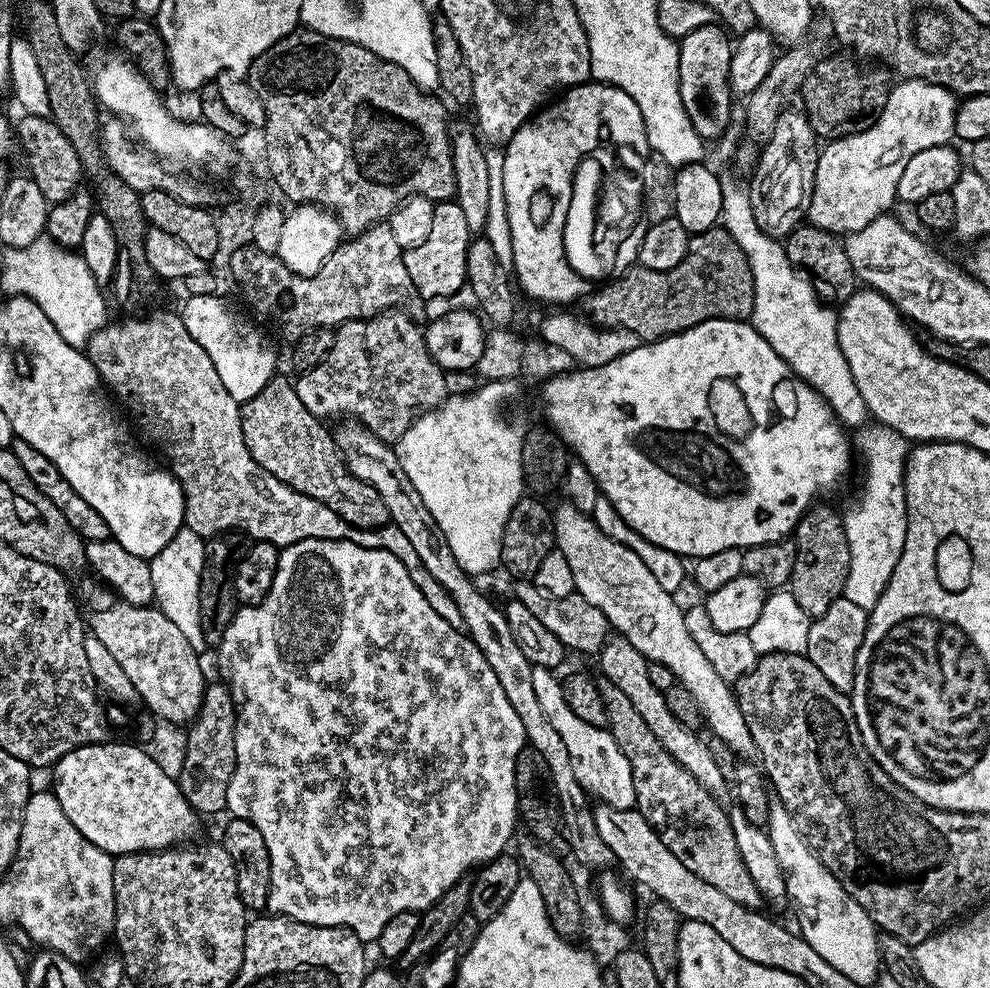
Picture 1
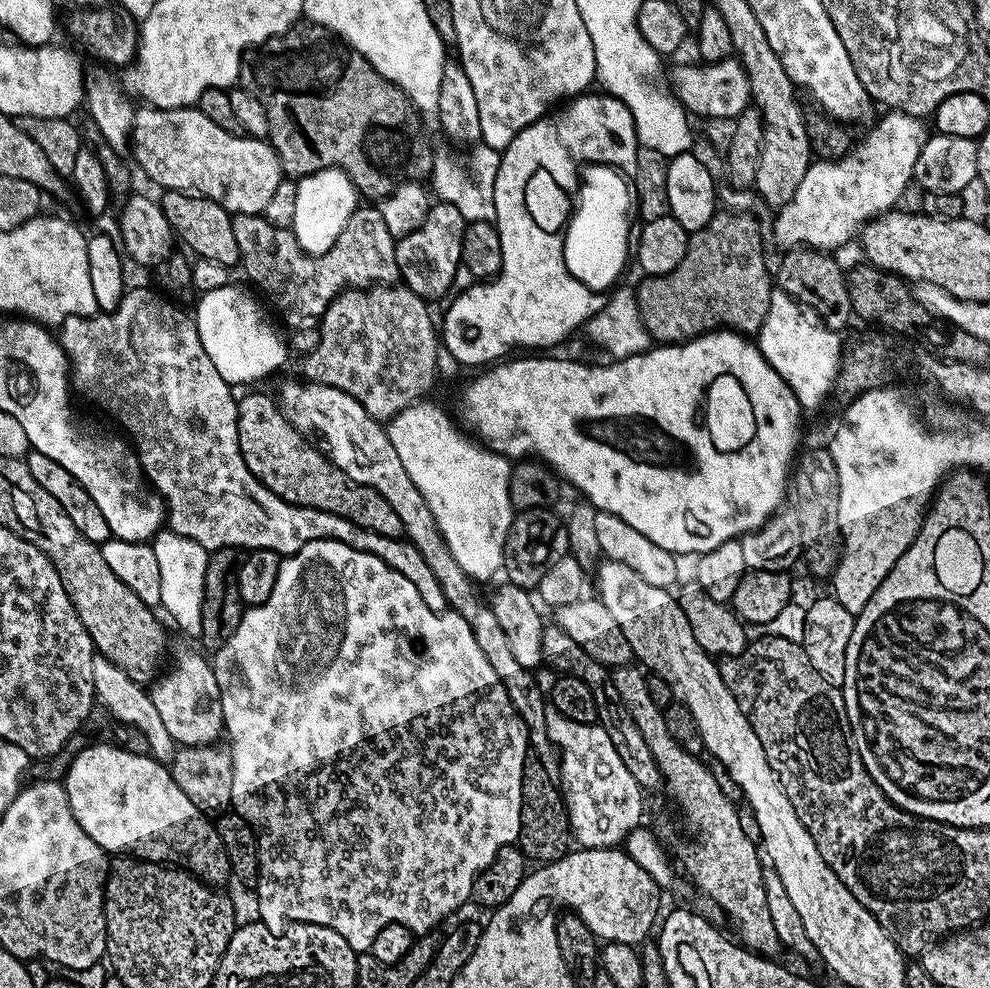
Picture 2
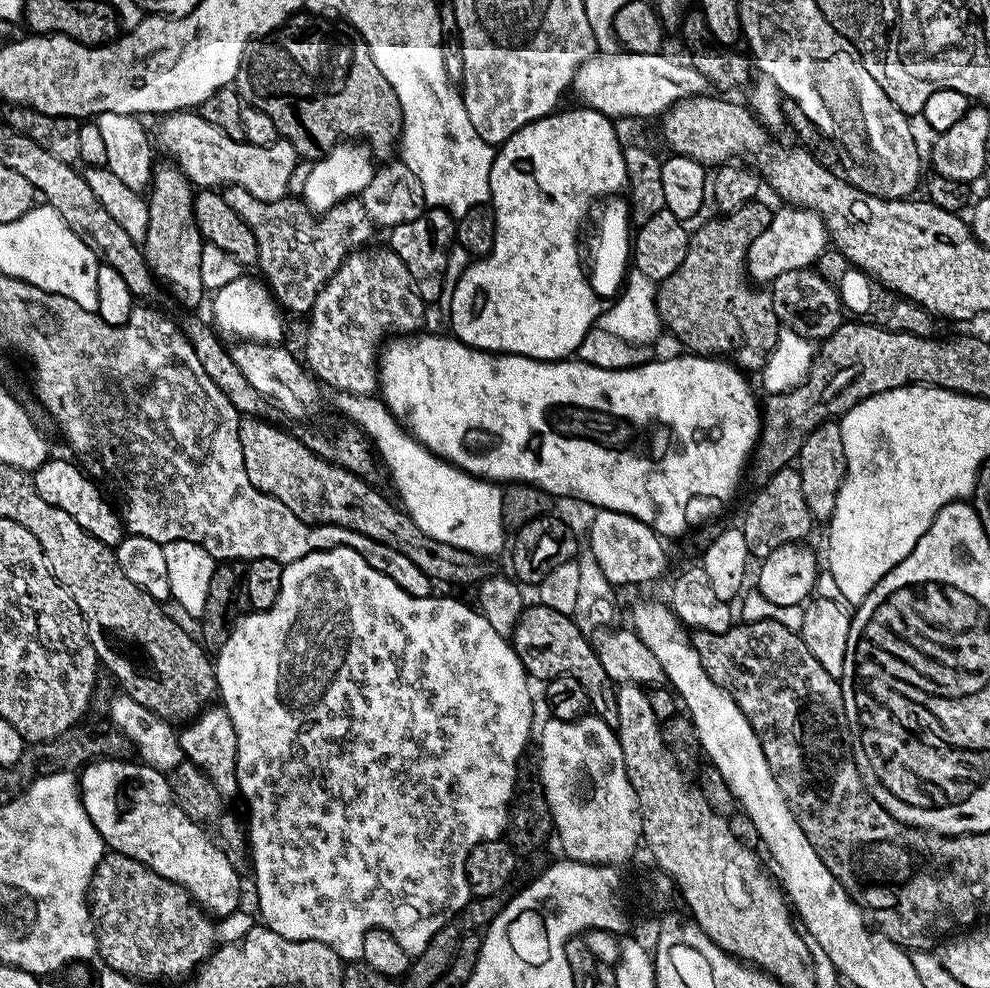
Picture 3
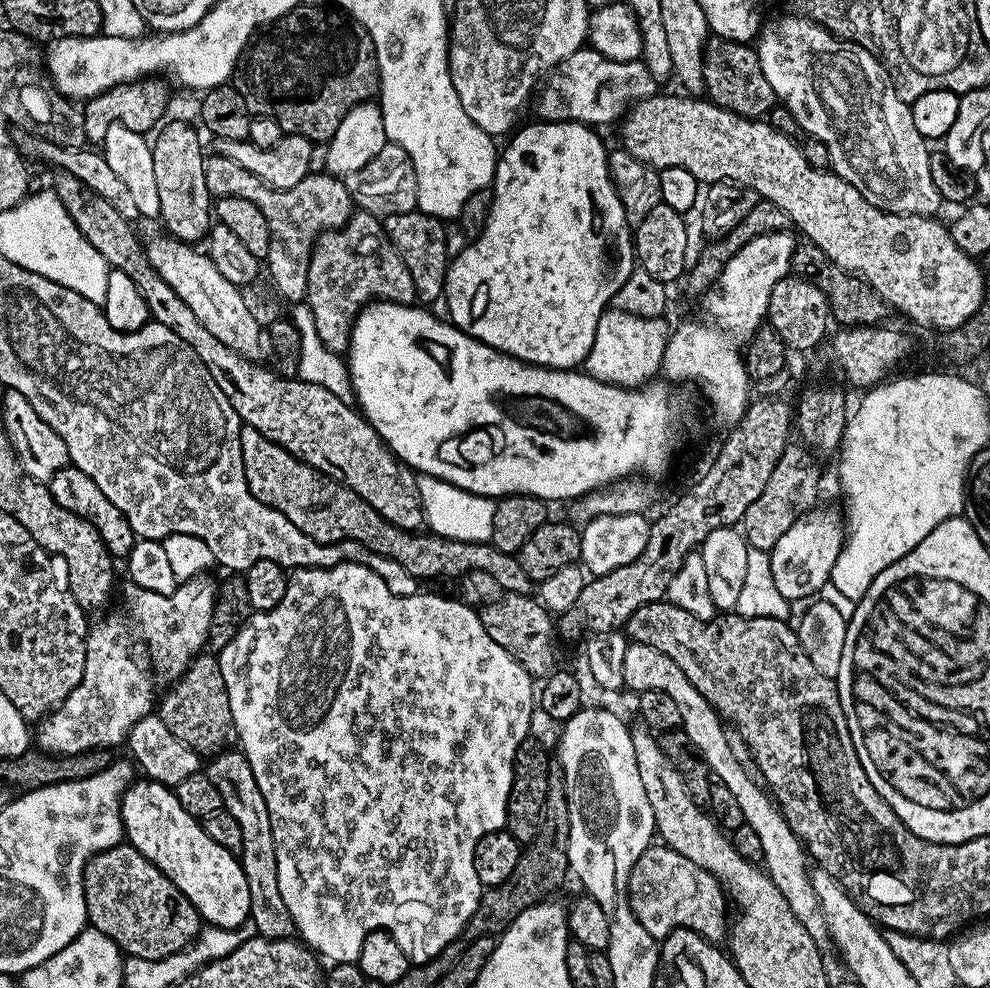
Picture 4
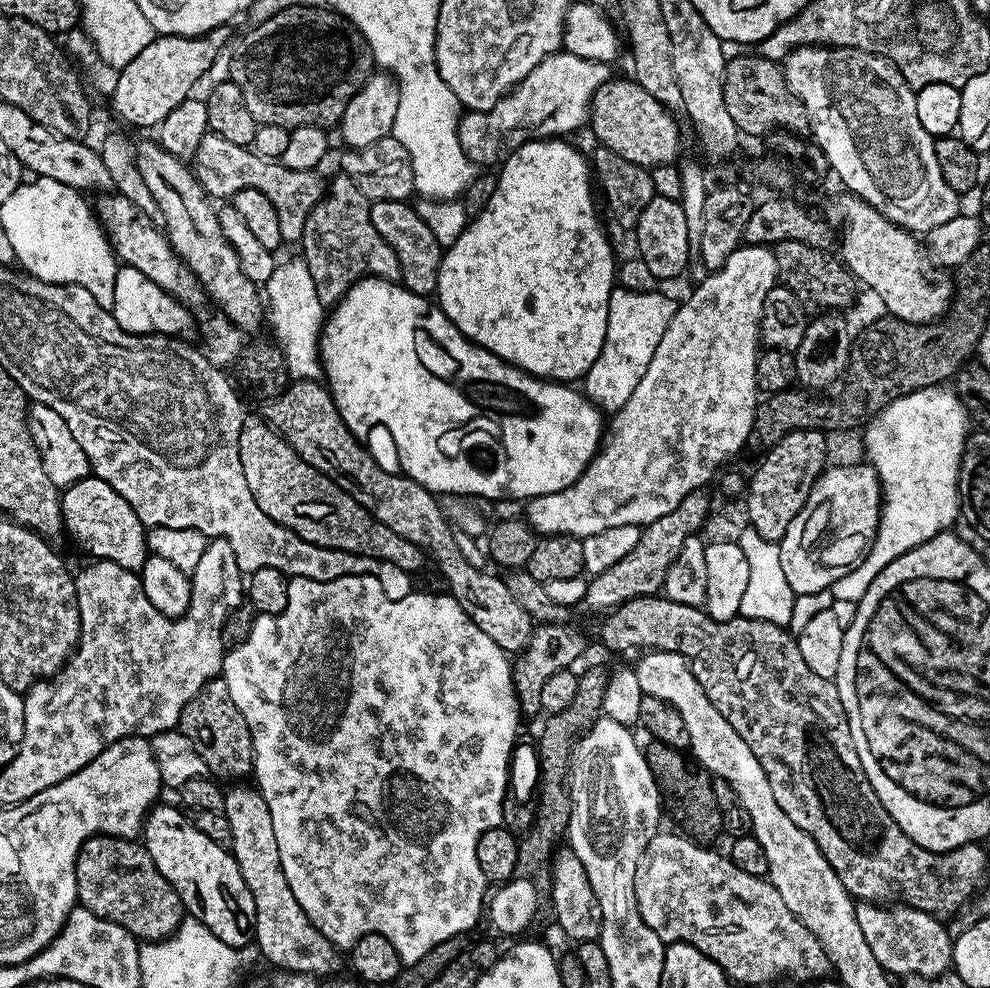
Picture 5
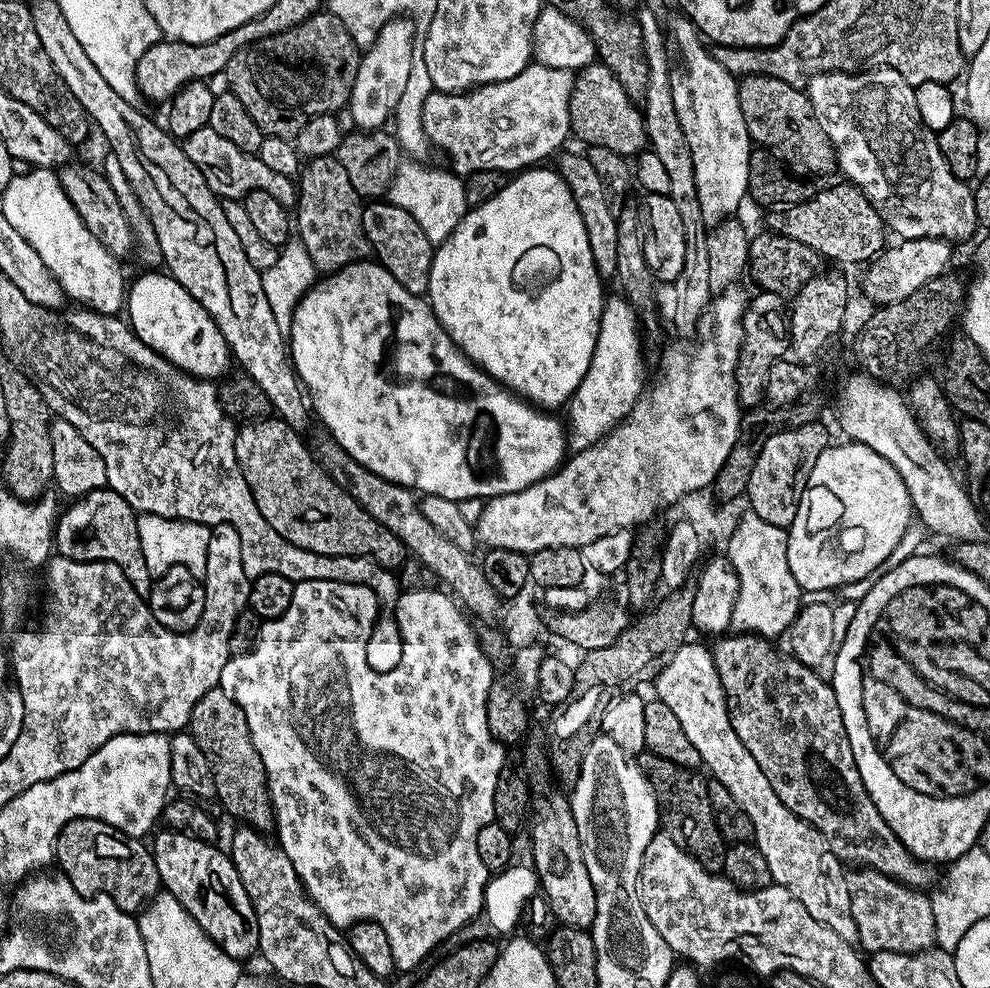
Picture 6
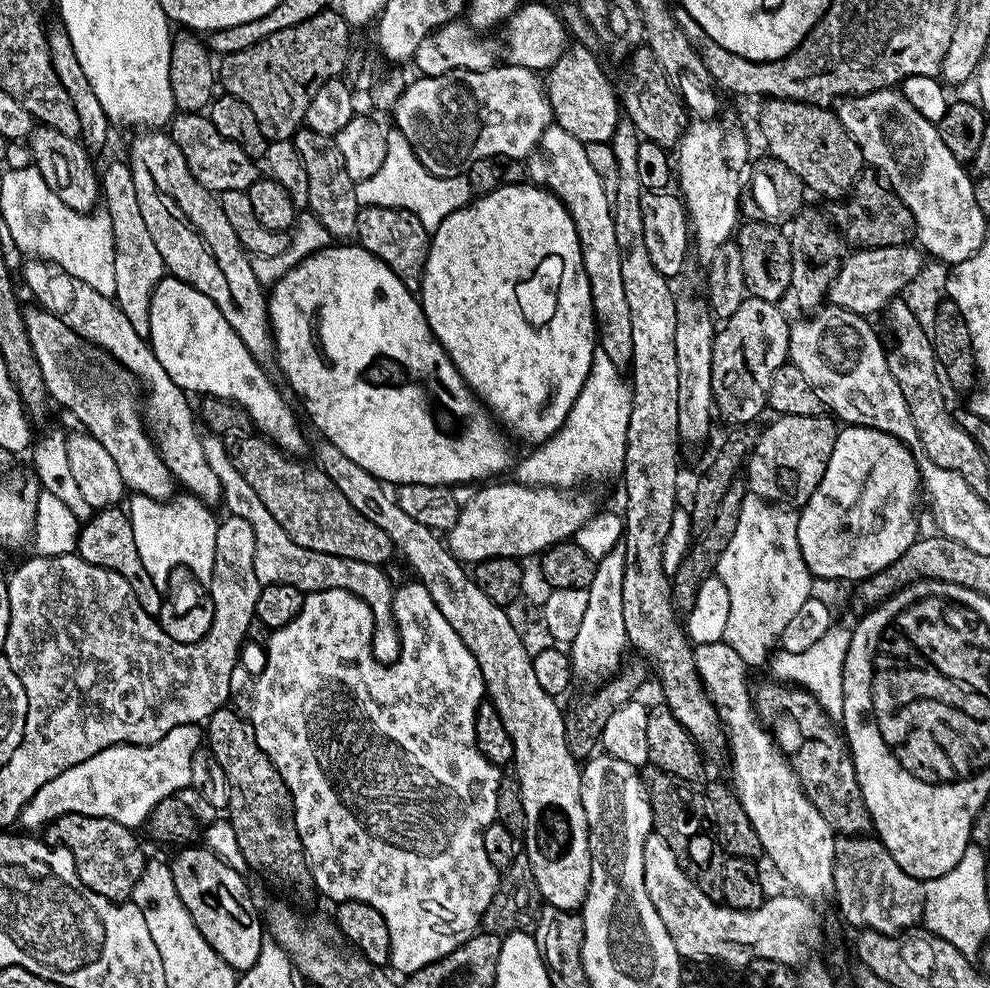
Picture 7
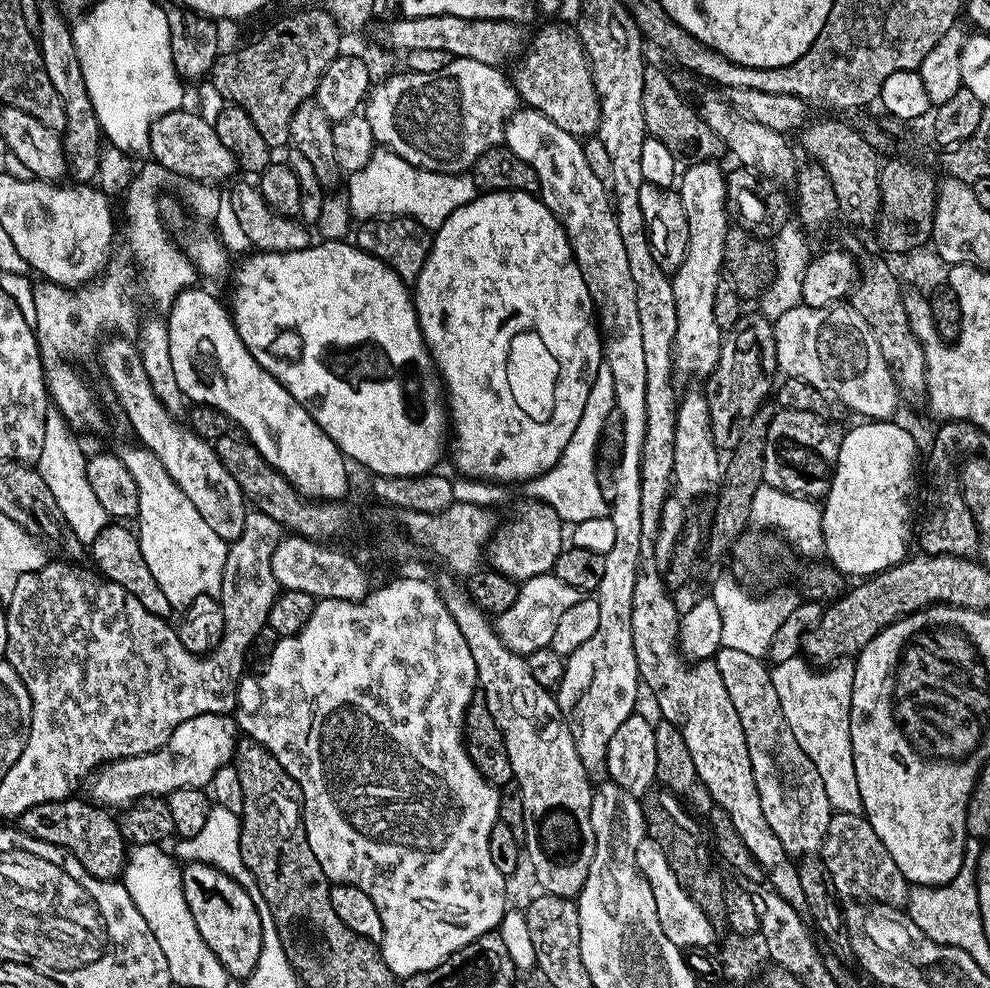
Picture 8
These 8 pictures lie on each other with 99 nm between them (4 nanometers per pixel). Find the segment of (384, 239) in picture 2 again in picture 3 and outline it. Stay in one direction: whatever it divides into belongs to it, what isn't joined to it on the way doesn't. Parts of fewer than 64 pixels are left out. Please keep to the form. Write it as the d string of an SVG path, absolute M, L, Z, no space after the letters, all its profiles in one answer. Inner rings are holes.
M237 184L227 185L222 195L226 206L254 230L260 251L259 275L279 307L289 308L292 314L311 313L314 298L318 298L322 286L326 286L328 279L336 273L336 267L344 261L350 249L363 249L374 231L370 214L366 214L366 206L362 206L359 198L342 200L317 218L300 198L262 202Z

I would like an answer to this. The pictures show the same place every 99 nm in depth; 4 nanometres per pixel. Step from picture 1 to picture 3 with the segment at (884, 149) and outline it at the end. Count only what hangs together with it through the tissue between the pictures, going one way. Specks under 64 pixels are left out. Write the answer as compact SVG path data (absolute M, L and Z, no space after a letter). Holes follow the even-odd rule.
M795 206L777 207L772 213L770 226L766 226L766 230L762 230L748 247L749 277L756 282L771 282L778 278L778 274L786 274L786 270L811 268L829 244L828 230L820 213Z

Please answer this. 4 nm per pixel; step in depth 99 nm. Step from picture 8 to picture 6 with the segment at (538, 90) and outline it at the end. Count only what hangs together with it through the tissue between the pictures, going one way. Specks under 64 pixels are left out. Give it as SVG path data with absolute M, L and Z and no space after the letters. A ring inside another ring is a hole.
M594 63L589 68L579 69L570 94L570 132L573 137L585 140L588 146L606 146L606 150L614 150L625 158L635 157L645 151L649 143L644 125L644 113L637 101L628 96L614 78L614 74L602 63Z

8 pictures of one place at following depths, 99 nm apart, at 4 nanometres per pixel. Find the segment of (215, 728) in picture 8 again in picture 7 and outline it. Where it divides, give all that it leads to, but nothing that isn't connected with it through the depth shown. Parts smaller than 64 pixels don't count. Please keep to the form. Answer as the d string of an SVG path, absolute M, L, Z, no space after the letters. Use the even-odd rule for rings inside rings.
M183 724L174 726L170 734L166 734L161 740L153 744L119 744L110 746L90 758L86 762L78 762L78 766L70 766L70 770L62 770L58 778L50 778L34 798L30 798L28 805L20 811L18 821L21 829L37 828L43 830L59 816L74 814L86 814L87 816L105 816L122 826L136 830L147 821L148 816L168 796L179 794L182 789L189 787L192 783L192 762L194 754L199 753L202 748L202 732L195 724Z

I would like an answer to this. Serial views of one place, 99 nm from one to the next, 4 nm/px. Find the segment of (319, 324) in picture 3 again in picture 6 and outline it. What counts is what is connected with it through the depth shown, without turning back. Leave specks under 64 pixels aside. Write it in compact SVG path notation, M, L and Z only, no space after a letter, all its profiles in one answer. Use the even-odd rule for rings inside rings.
M335 155L313 156L301 167L298 199L294 205L294 228L317 273L337 272L345 264L352 264L369 255L368 239L362 226L363 213L362 198L354 190L346 169Z

